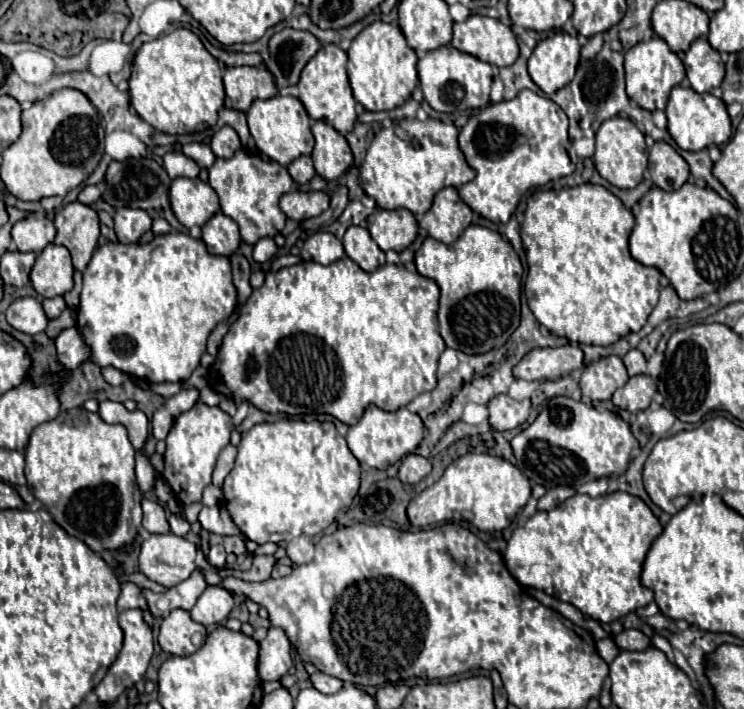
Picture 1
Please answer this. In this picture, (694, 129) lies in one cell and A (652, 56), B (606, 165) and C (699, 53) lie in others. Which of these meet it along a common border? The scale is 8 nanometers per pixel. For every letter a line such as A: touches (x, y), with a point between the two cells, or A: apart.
A: touches (669, 94)
B: apart
C: touches (695, 90)

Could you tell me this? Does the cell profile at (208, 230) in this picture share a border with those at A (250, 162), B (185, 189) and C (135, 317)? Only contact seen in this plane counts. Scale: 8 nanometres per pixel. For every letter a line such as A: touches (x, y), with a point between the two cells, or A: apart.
A: touches (233, 221)
B: touches (211, 217)
C: touches (212, 253)

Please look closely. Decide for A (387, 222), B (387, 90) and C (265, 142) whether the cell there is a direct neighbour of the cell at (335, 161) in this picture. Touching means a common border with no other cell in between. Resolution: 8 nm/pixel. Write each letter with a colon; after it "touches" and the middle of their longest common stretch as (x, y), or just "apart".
A: apart
B: apart
C: touches (313, 137)

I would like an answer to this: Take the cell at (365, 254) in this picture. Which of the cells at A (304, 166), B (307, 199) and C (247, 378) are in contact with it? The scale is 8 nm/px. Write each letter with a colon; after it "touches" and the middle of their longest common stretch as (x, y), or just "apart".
A: apart
B: apart
C: touches (361, 267)

